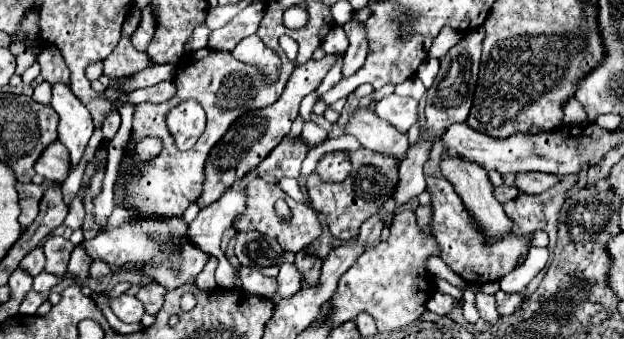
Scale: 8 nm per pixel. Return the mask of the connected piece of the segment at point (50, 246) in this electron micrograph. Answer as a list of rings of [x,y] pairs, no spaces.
[[[47,236],[47,240],[43,240],[43,252],[47,258],[45,270],[63,276],[63,270],[67,270],[67,262],[71,256],[71,242],[61,236]]]

